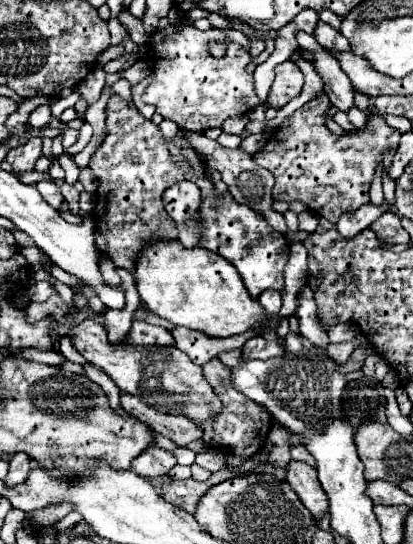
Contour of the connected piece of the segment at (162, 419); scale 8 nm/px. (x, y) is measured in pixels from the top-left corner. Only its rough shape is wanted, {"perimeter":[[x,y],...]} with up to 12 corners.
{"perimeter":[[120,394],[120,406],[178,446],[202,440],[202,428]]}

